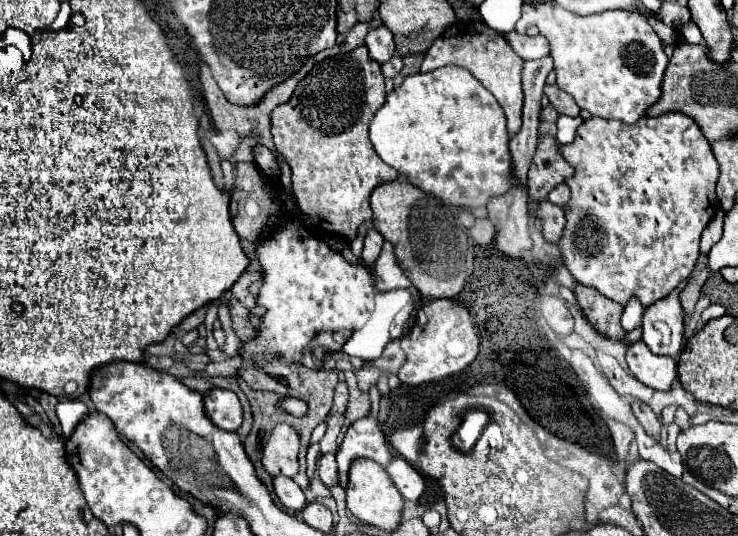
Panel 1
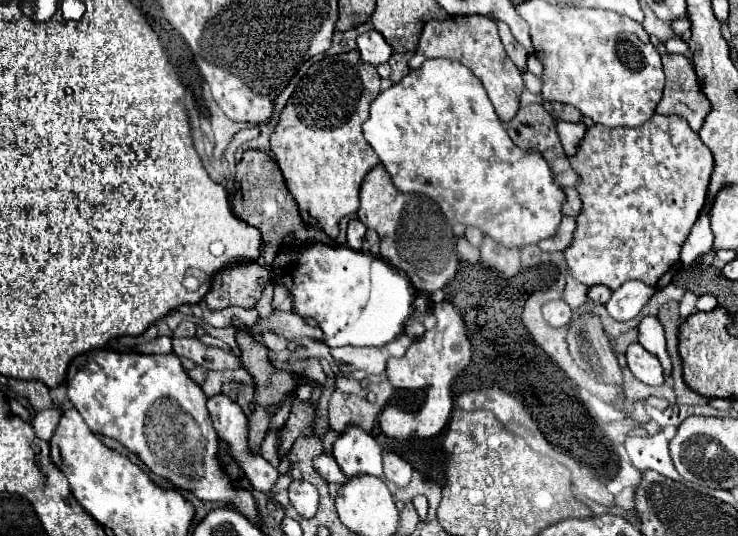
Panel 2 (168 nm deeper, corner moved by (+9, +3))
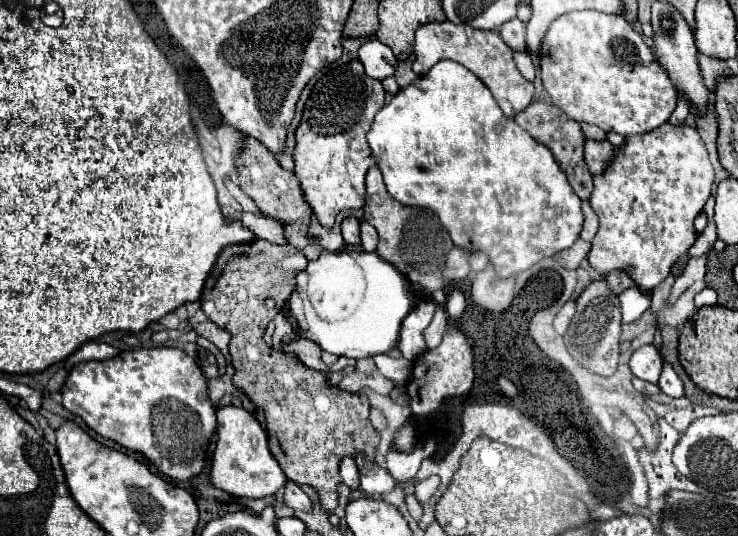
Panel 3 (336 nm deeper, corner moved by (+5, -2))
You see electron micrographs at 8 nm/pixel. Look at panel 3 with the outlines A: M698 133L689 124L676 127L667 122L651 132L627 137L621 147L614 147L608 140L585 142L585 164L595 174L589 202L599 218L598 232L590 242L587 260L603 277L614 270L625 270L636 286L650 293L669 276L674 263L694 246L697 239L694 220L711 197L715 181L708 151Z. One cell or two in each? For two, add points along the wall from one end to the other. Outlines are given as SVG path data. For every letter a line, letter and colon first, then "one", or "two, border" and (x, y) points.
A: two, border (615, 147), (612, 160), (608, 166), (602, 173), (595, 174)

